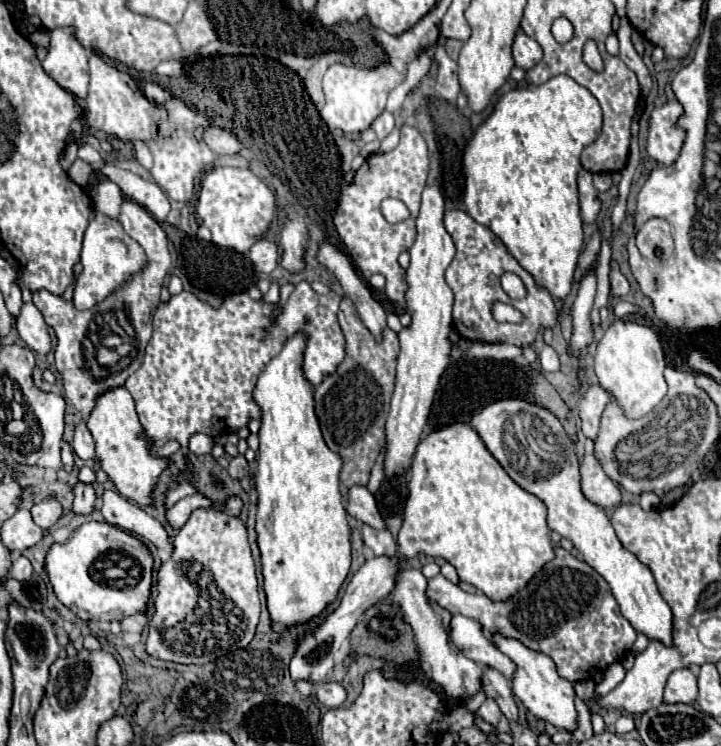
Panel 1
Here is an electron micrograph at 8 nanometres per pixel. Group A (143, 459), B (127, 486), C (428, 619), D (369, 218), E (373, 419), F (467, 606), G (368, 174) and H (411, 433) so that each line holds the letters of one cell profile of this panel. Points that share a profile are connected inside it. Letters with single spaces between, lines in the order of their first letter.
A B
C
D G
E
F
H

